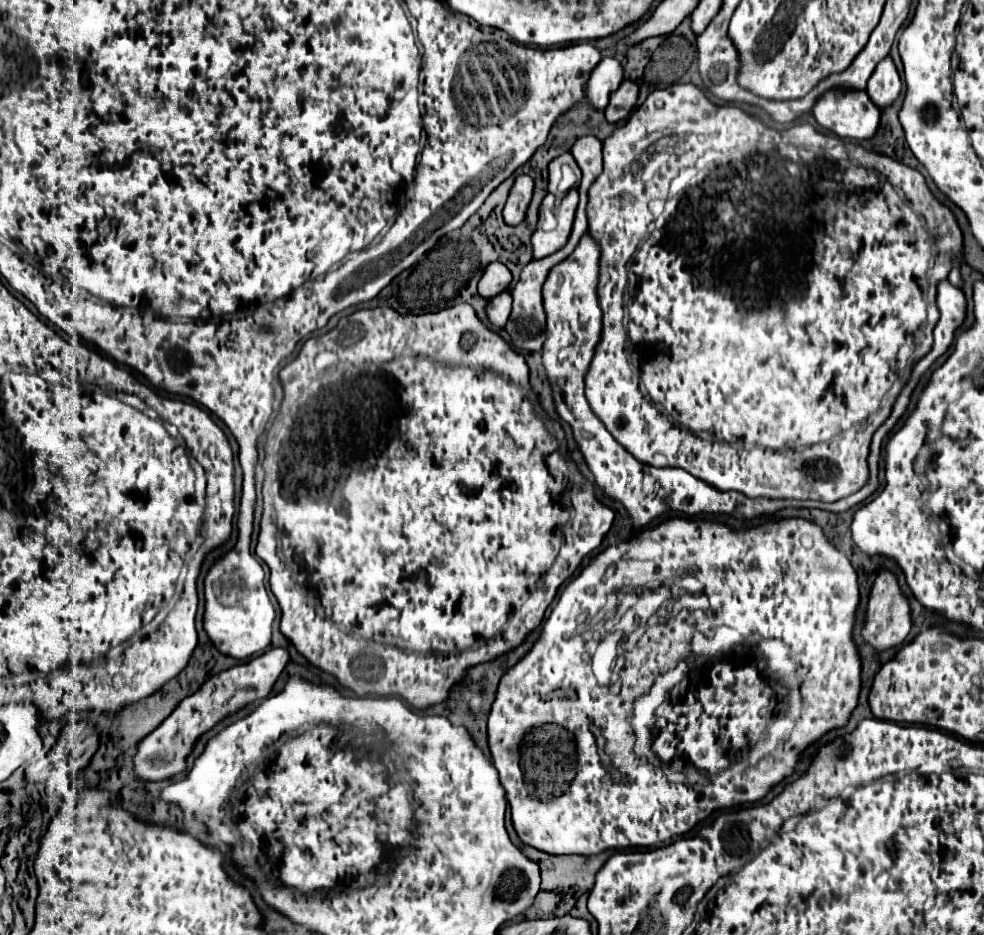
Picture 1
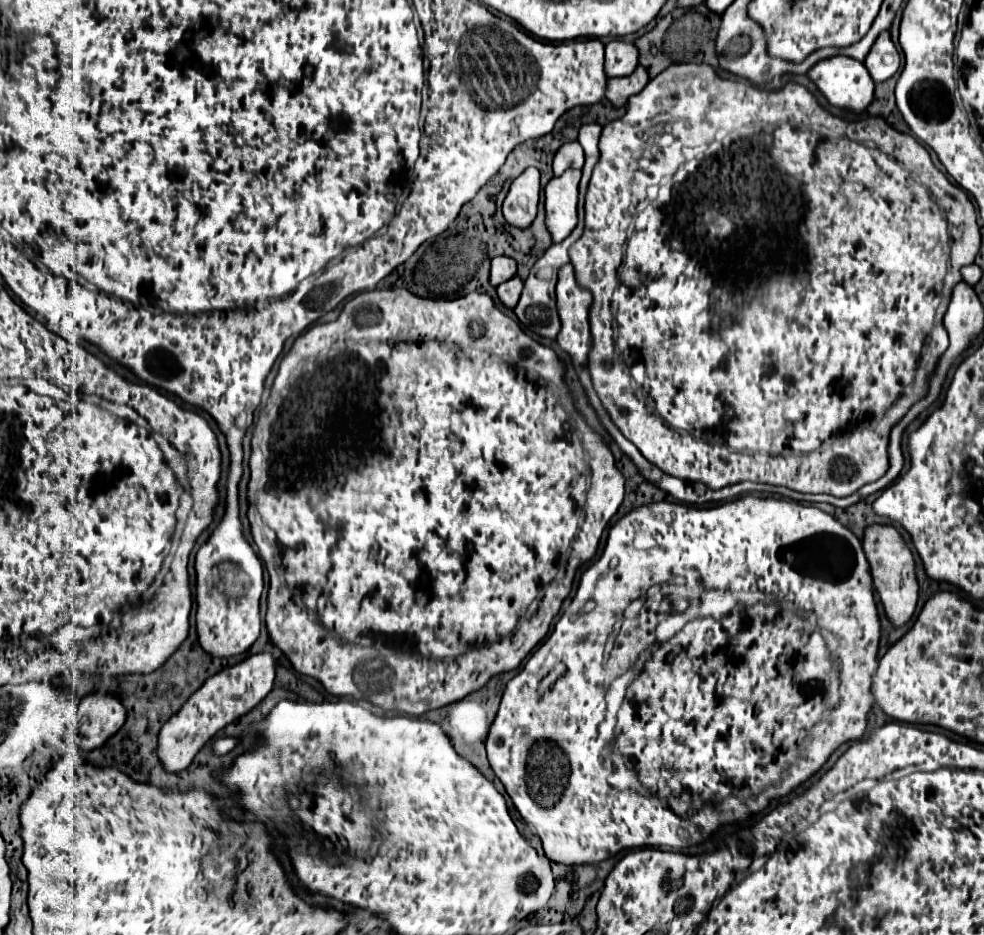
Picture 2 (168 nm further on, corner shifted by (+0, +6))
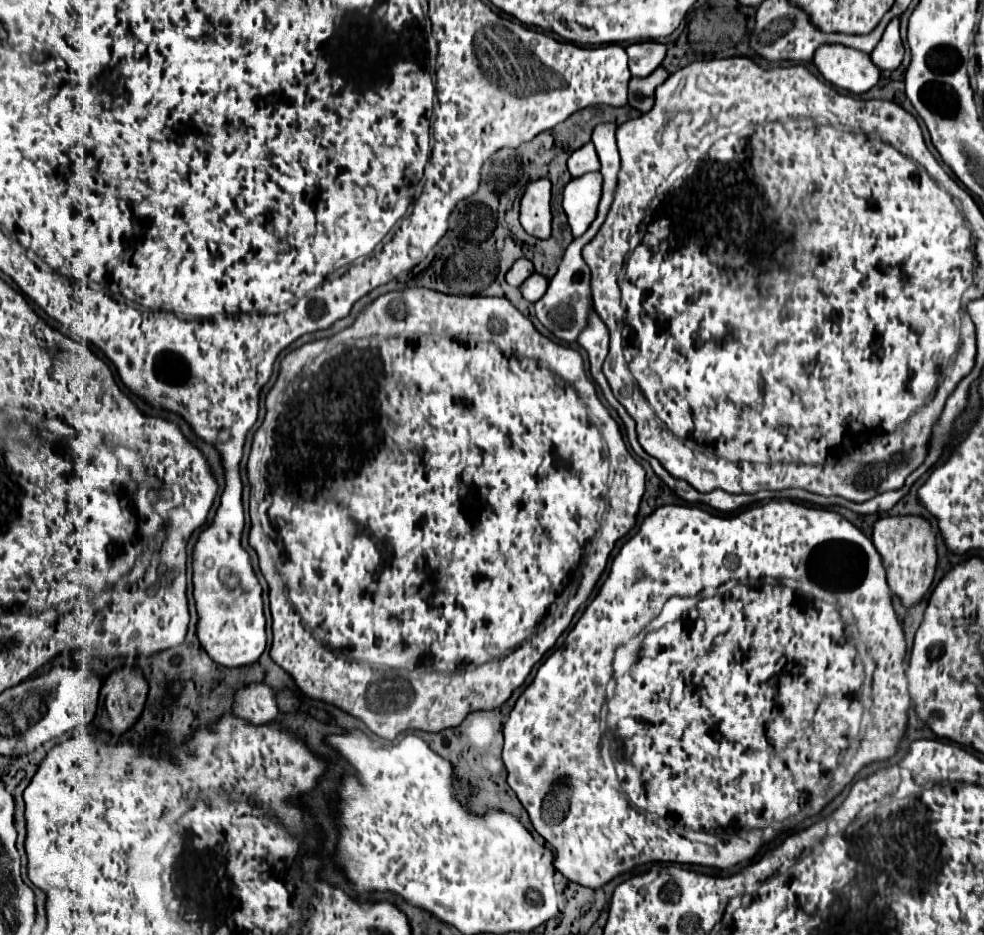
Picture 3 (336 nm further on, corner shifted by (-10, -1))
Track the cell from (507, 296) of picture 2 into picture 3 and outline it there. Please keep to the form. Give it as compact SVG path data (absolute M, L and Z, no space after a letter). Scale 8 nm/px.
M532 274L532 276L528 276L526 280L524 280L524 284L520 286L520 292L522 292L522 298L524 300L528 300L528 302L538 302L542 296L544 296L544 292L546 292L546 288L548 288L548 280L542 276L542 274Z

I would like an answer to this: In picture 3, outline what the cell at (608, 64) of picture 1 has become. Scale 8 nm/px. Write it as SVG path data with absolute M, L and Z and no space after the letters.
M636 42L630 44L626 52L630 58L628 66L632 76L642 78L642 76L650 76L650 72L654 72L660 66L660 62L666 56L666 46L658 42Z

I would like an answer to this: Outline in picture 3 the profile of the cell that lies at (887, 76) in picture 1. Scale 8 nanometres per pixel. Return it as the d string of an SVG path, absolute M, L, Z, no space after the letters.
M894 18L894 20L888 24L882 40L878 42L878 48L874 48L874 52L870 54L872 62L874 62L880 70L890 70L890 72L894 72L894 70L902 64L902 60L904 60L904 46L902 46L898 28L900 28L900 22L898 22L898 18Z

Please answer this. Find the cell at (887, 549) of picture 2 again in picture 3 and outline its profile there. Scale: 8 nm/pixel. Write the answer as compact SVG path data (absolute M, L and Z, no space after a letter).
M894 516L880 518L874 524L872 542L882 556L882 564L888 574L890 590L900 598L906 610L918 606L928 592L934 570L936 570L936 540L930 530L930 524L918 516Z

